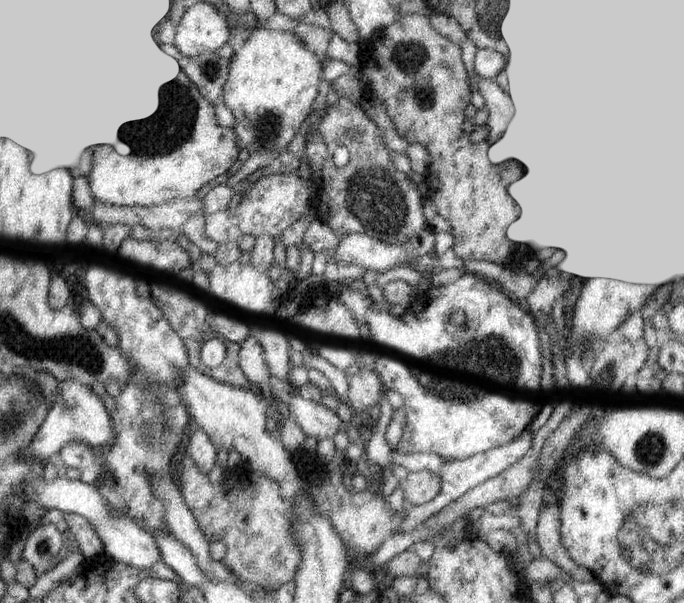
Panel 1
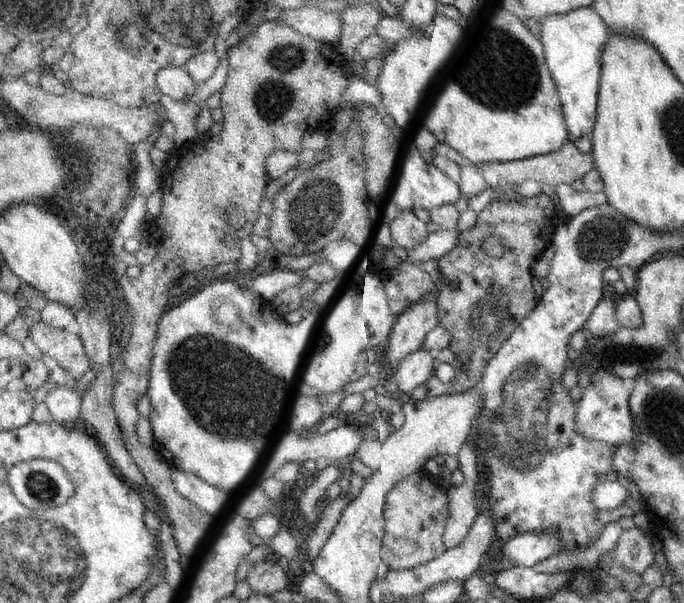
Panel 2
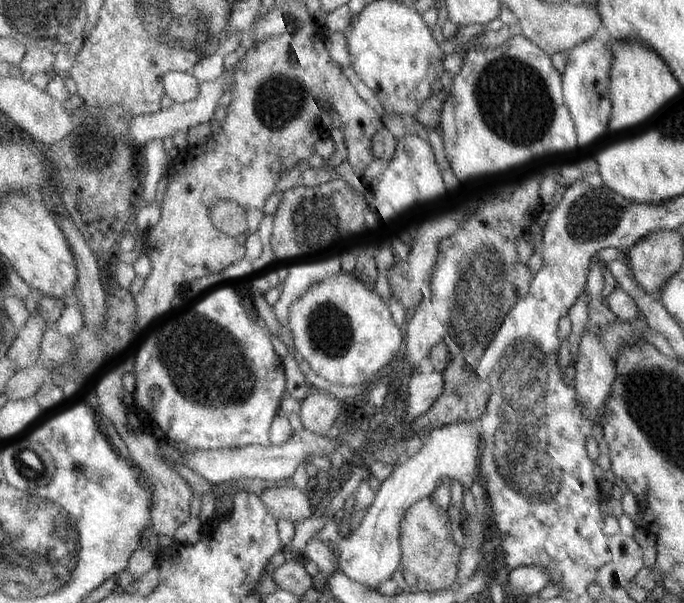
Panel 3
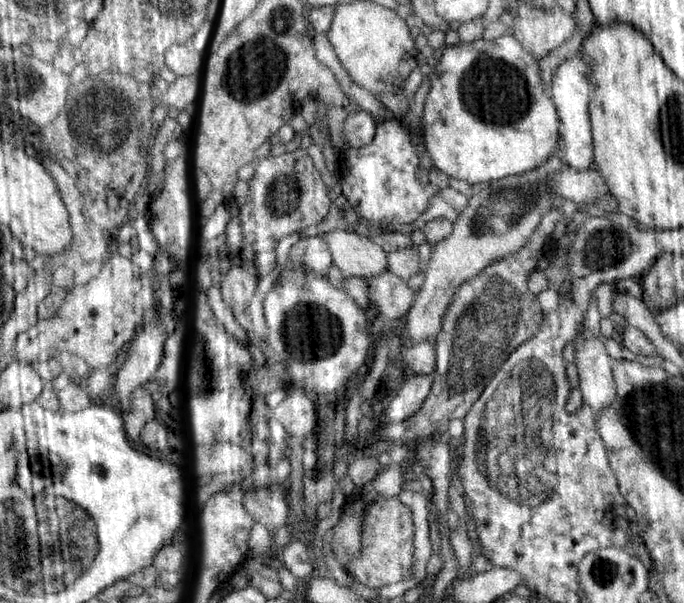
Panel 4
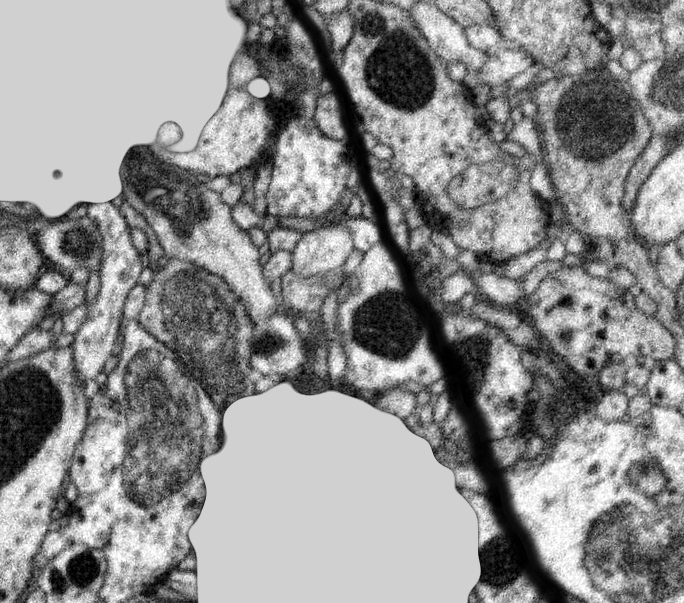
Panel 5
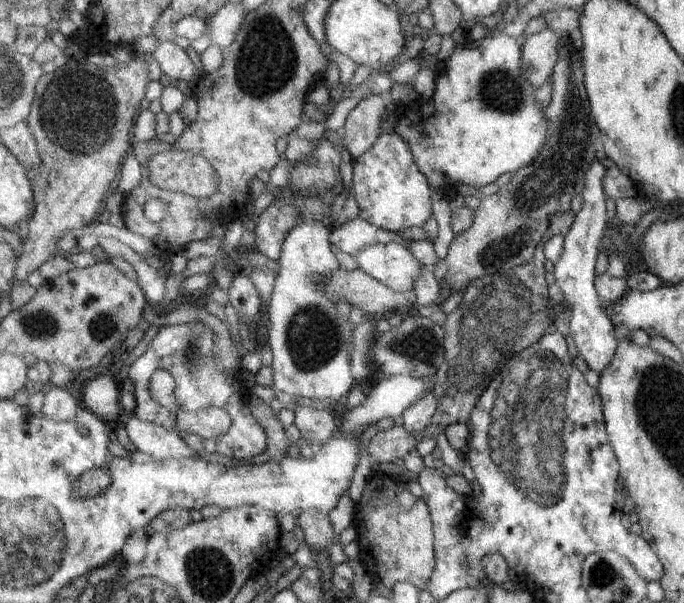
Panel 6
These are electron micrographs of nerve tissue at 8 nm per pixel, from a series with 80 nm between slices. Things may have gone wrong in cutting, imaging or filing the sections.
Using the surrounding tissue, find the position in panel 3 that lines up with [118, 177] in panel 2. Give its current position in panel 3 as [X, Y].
[122, 186]

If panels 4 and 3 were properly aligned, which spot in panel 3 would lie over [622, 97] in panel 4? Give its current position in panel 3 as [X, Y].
[633, 107]

